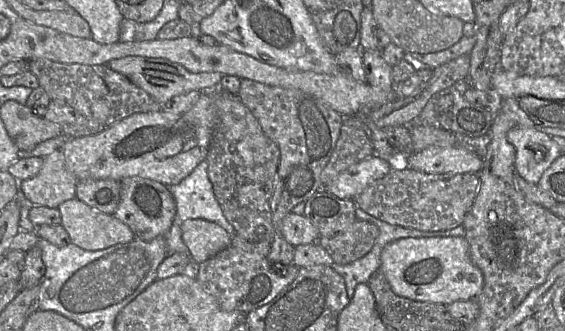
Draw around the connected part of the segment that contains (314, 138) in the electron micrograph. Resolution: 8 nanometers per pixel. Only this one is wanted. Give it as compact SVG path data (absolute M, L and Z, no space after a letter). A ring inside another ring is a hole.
M241 79L238 97L259 122L264 134L280 151L280 161L272 197L274 238L266 256L274 266L293 264L295 247L281 234L281 223L286 215L322 189L321 172L329 162L338 142L344 117L320 99L298 89L265 85Z

